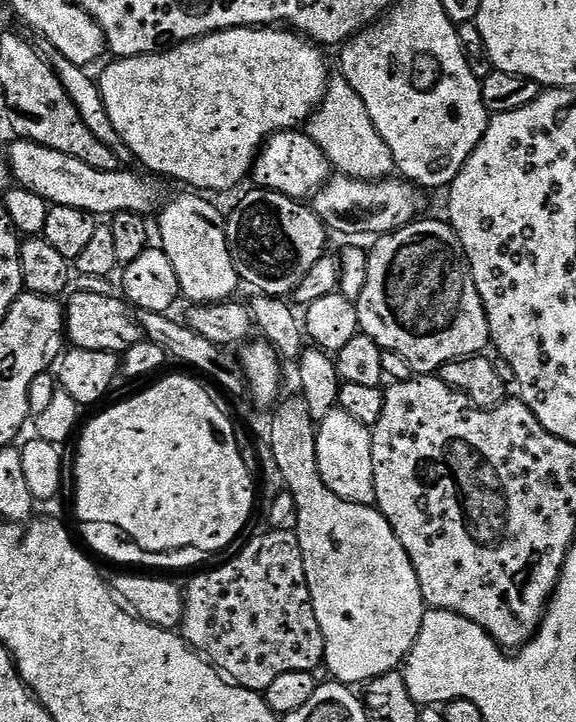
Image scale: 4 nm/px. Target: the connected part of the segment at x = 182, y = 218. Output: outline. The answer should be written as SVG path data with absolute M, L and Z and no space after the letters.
M200 194L180 196L159 209L160 240L166 258L170 258L170 266L174 266L174 274L178 274L180 291L183 299L192 304L218 304L233 299L236 287L241 287L240 275L236 272L236 264L228 249L228 235L224 229L226 220L211 204L211 199Z

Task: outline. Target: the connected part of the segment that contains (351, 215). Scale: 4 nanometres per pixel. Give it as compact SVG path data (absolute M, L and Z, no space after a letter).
M336 174L311 197L310 207L333 233L341 232L344 236L356 236L359 232L383 234L405 228L421 215L420 195L421 189L403 178L355 180Z

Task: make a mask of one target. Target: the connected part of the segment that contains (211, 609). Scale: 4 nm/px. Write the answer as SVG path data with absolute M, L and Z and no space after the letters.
M276 526L268 531L272 532L264 532L261 536L254 537L233 560L226 561L221 568L216 568L213 572L201 571L196 574L201 574L201 576L194 577L189 584L186 584L184 623L182 625L184 641L195 652L199 652L217 672L227 677L231 683L261 694L268 689L270 682L275 682L281 674L290 674L291 672L315 673L317 671L316 667L319 669L324 663L324 639L322 638L322 630L318 626L318 618L314 618L314 606L310 602L310 590L306 582L306 566L302 562L302 546L298 542L295 531L289 530L287 527Z

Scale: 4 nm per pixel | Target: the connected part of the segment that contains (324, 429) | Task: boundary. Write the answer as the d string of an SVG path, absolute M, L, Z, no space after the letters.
M338 406L330 414L326 414L324 420L319 421L316 429L316 461L322 482L326 482L326 486L334 490L334 494L338 494L338 498L355 504L375 505L371 431L366 426L362 426L362 422L354 422L354 418L350 418L350 414L346 414Z

